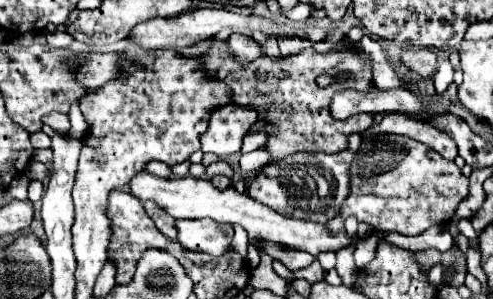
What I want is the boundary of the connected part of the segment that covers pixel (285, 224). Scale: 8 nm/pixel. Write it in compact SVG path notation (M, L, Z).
M137 173L129 181L131 193L139 197L141 201L151 199L159 207L163 207L171 217L175 219L217 219L219 223L231 223L231 225L241 225L249 239L261 237L265 241L275 241L285 247L297 249L297 251L307 251L311 255L319 255L321 251L339 251L341 247L349 245L353 239L345 235L345 231L331 235L323 225L311 223L311 221L299 221L299 219L289 219L273 211L271 207L265 207L263 203L257 203L255 199L249 199L247 193L239 193L233 187L227 187L225 191L213 187L209 179L195 179L191 175L183 179L161 179L151 173Z

